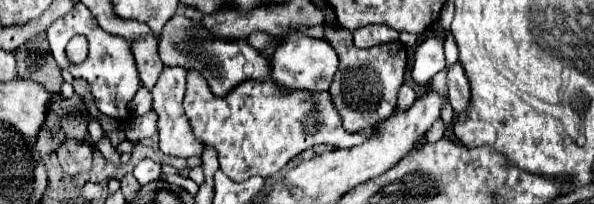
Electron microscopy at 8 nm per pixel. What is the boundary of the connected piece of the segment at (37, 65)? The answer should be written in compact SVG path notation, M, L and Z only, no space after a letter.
M44 34L30 38L16 50L16 70L20 78L42 84L50 94L60 92L60 86L64 82L62 70L56 66Z

